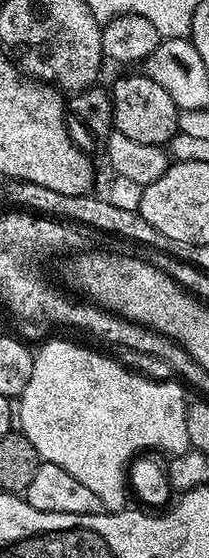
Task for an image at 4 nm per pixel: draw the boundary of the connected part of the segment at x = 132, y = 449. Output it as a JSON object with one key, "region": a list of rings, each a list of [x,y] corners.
{"region":[[[55,338],[52,342],[44,344],[40,350],[34,351],[35,363],[33,364],[33,376],[29,376],[29,384],[25,384],[22,394],[17,399],[17,426],[23,435],[37,448],[40,459],[45,462],[57,464],[57,468],[65,468],[69,476],[74,476],[80,484],[85,484],[98,496],[103,505],[104,511],[114,512],[116,510],[128,509],[129,498],[128,487],[128,467],[137,456],[144,452],[159,452],[155,450],[164,450],[167,456],[183,454],[191,446],[189,440],[189,428],[185,428],[185,416],[187,415],[188,399],[183,399],[184,387],[178,381],[154,382],[151,378],[146,378],[143,374],[134,374],[131,370],[126,370],[119,362],[114,362],[111,358],[106,358],[103,354],[98,354],[95,350],[90,350],[87,346],[78,346],[75,342],[66,342],[63,338]]]}

